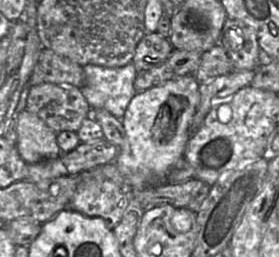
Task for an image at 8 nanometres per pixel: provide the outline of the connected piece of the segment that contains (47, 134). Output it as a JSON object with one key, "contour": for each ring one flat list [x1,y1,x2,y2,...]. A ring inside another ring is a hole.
{"contour":[[26,109,17,116,17,150,27,164,54,159,62,154,57,133]]}

